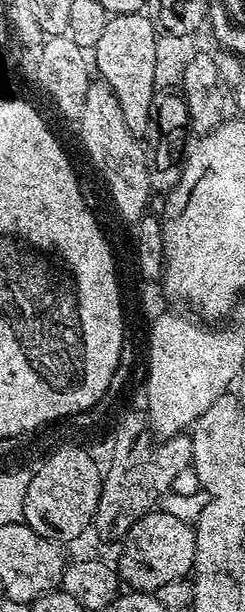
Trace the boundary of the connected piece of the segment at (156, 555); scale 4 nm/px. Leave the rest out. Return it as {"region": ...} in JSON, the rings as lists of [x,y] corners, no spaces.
{"region":[[[161,511],[145,513],[132,528],[127,531],[121,542],[122,554],[116,560],[119,578],[126,581],[131,590],[153,593],[164,587],[172,579],[189,578],[194,567],[196,555],[195,530],[191,522],[176,519]]]}

